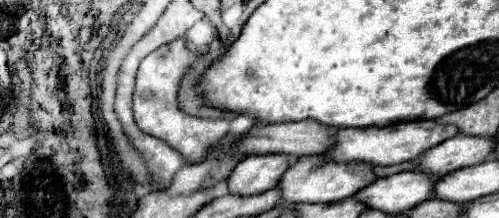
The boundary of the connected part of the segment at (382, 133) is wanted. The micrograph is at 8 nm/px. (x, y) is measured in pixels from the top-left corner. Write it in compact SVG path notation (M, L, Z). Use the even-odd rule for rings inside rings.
M408 121L394 123L388 127L364 127L364 129L338 129L338 143L328 151L336 161L364 161L372 165L396 165L404 161L418 159L424 151L440 145L442 141L456 137L458 131L452 125L442 125L436 121Z

